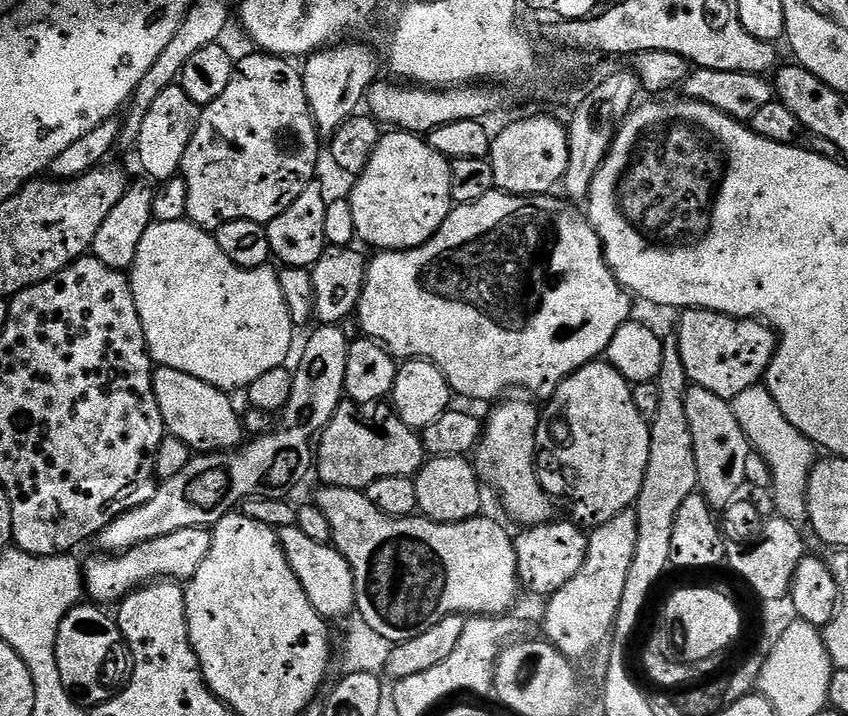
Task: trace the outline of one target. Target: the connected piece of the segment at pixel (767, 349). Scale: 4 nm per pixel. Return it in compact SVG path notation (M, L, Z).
M686 308L679 316L680 321L676 324L674 335L682 354L682 366L695 387L710 390L710 394L718 394L718 398L730 402L735 396L742 394L742 390L757 387L767 377L778 343L775 331L767 324L756 318L737 318L705 308Z

